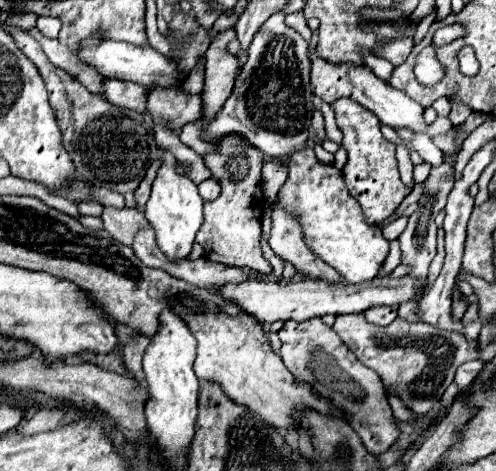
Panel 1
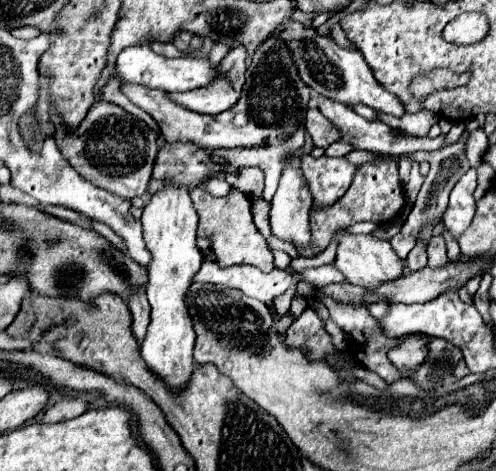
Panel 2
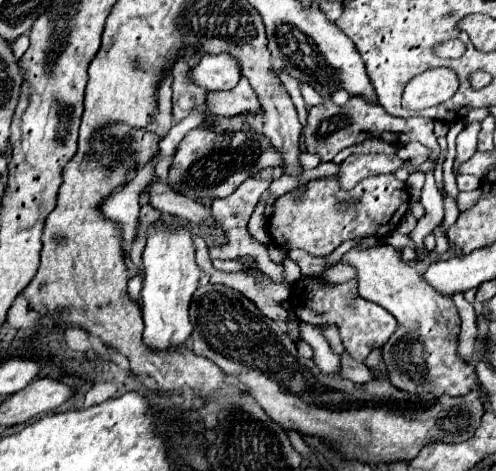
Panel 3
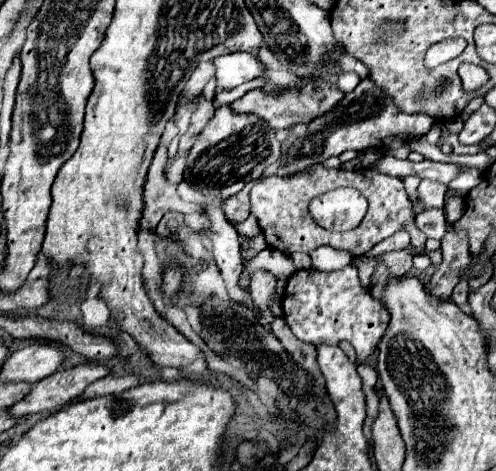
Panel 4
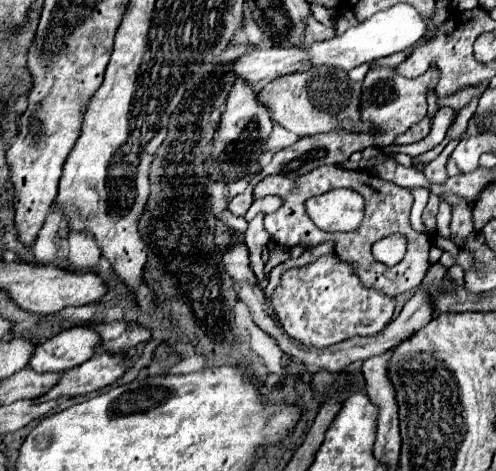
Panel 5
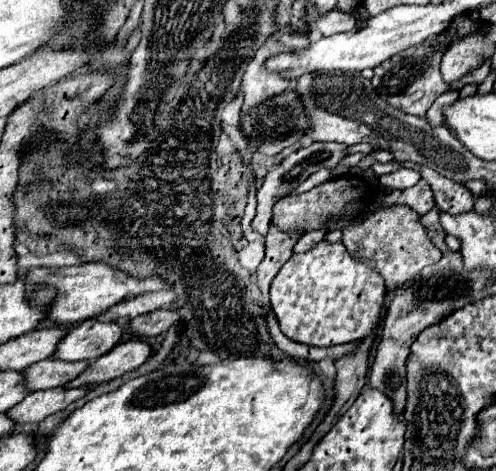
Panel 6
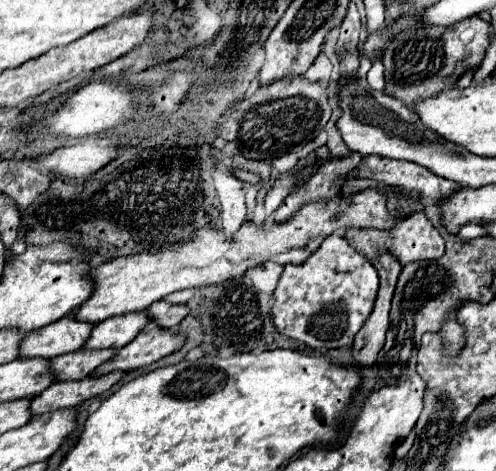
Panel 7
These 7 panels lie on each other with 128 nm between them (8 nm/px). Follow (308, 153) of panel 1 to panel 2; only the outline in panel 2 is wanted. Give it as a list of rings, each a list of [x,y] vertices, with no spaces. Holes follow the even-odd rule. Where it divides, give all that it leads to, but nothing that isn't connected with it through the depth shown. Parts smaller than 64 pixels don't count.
[[[302,154],[300,164],[314,200],[314,208],[332,206],[332,202],[340,200],[346,194],[356,170],[356,166],[348,164],[344,158],[330,156],[314,158],[310,154]],[[338,230],[334,238],[338,238],[338,248],[336,248],[336,258],[332,266],[338,268],[348,282],[360,284],[364,288],[376,288],[384,280],[394,280],[402,276],[404,264],[392,250],[390,242],[382,242],[372,234],[350,234],[348,230]]]

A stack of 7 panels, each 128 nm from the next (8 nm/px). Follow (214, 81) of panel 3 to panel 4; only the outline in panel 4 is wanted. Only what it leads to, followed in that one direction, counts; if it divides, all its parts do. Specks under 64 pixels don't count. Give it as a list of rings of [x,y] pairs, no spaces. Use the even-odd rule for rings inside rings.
[[[232,52],[224,56],[216,56],[214,70],[216,70],[216,84],[222,90],[236,88],[244,82],[262,76],[260,62],[248,52]]]

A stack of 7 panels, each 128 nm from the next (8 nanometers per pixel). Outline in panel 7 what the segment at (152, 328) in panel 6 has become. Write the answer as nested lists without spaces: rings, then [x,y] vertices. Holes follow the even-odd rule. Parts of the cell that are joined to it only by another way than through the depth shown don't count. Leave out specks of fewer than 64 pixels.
[[[160,300],[148,306],[148,314],[156,326],[172,330],[188,314],[188,308],[184,304],[170,304],[168,300]]]

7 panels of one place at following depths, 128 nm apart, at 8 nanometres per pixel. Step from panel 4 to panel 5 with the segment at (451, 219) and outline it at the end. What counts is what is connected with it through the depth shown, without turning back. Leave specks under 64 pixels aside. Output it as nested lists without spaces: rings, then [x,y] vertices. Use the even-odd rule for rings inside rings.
[[[440,202],[440,212],[438,212],[438,234],[444,236],[444,238],[450,238],[450,218],[452,218],[452,206],[448,202]]]

